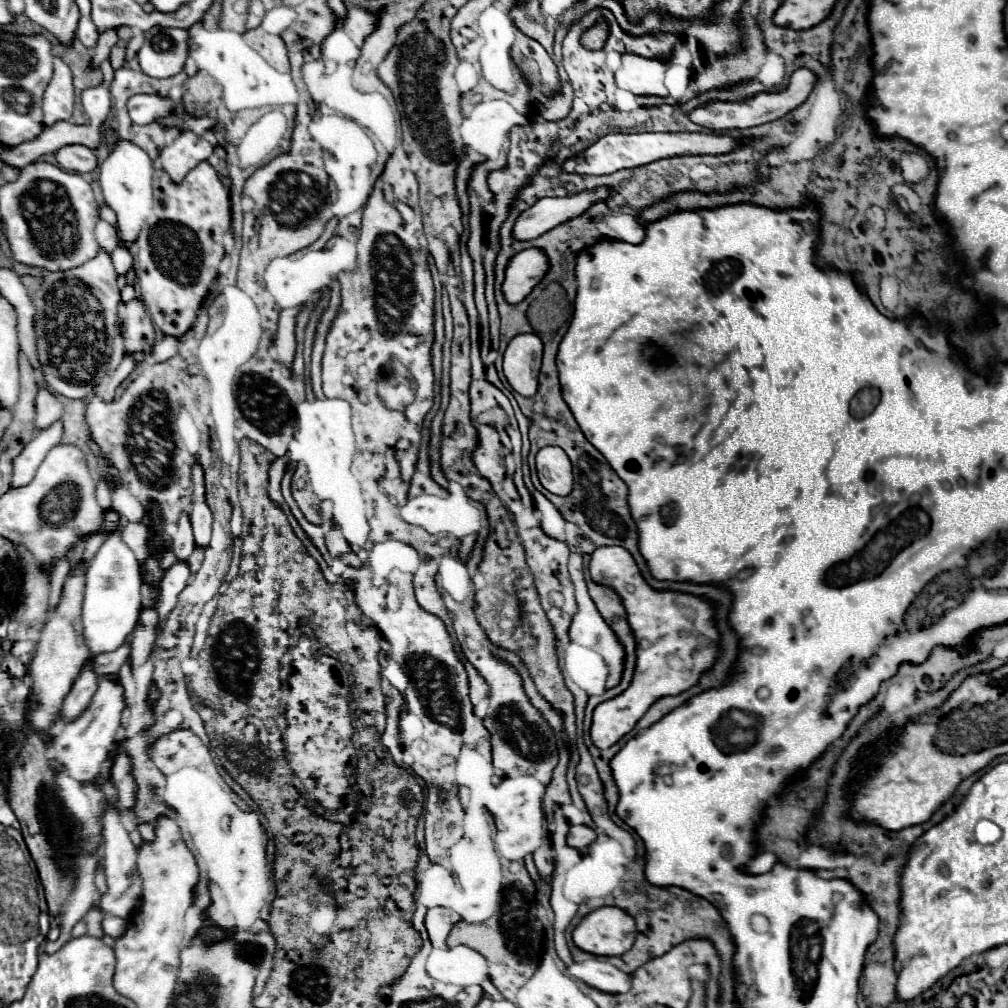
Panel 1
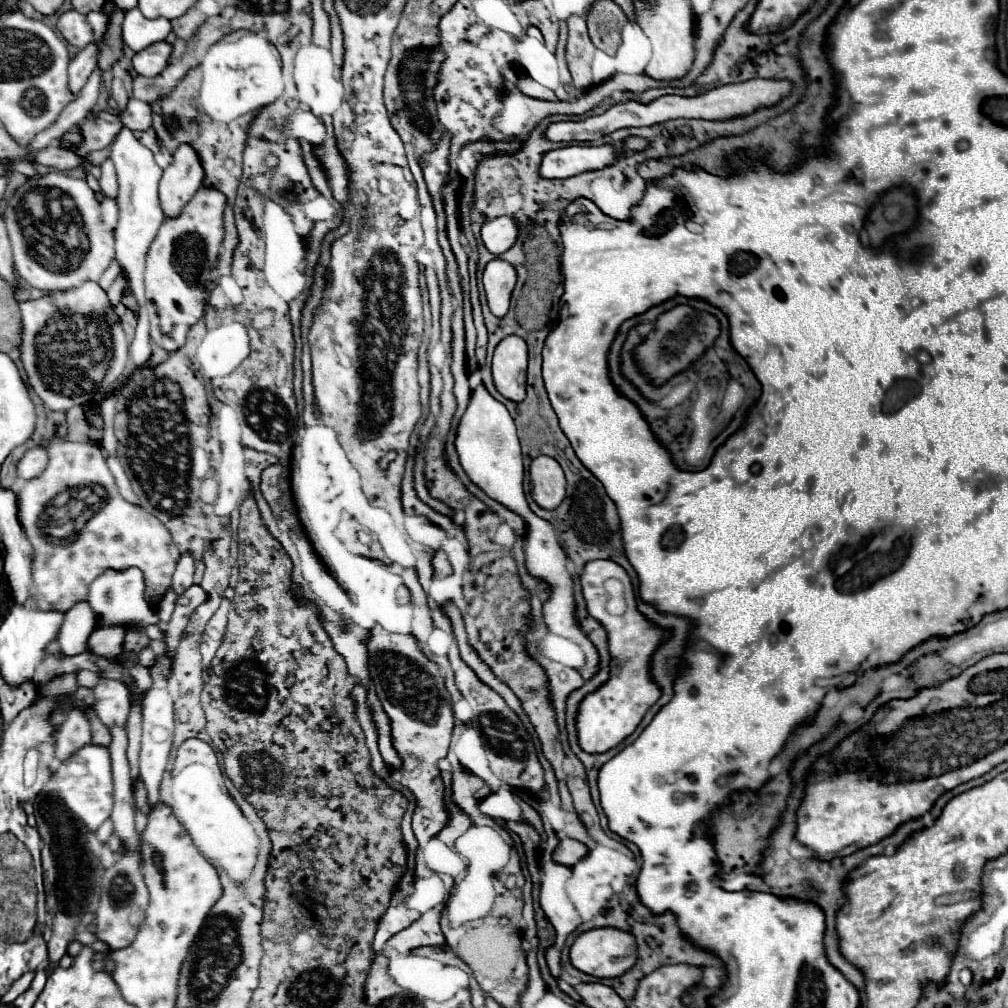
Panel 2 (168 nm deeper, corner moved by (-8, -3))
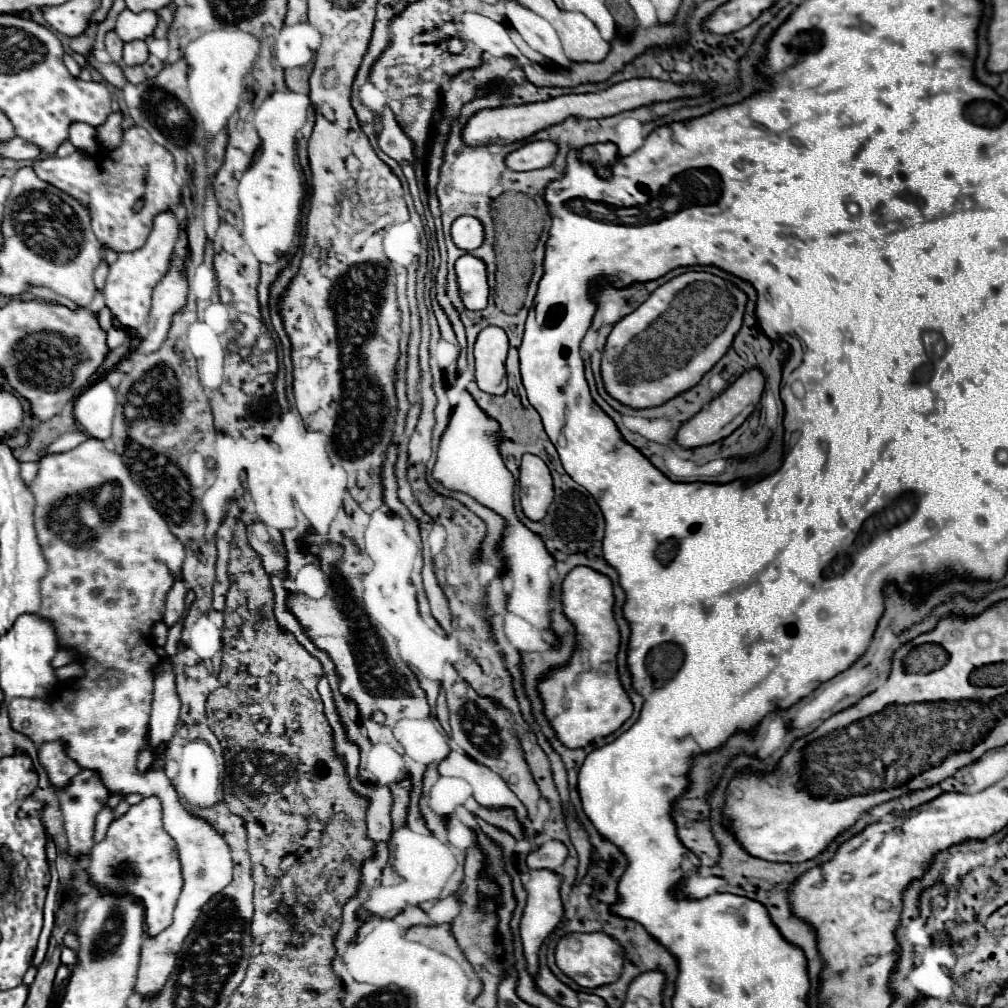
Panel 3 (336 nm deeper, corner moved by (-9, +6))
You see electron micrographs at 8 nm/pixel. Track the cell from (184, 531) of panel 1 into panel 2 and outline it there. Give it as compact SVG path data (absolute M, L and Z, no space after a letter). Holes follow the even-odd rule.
M186 551L184 555L180 555L176 563L176 571L172 577L174 591L182 593L184 589L188 589L188 585L192 585L192 577L194 577L194 557L190 551Z

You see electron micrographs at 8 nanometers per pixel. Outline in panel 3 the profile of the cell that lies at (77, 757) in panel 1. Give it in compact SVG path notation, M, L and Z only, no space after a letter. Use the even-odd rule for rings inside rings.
M81 770L65 788L65 792L59 792L59 808L63 814L65 822L65 834L67 834L67 854L69 856L85 856L93 848L93 826L95 826L95 816L99 810L105 806L109 798L109 792L105 792L105 786L101 780L97 780L97 772L85 772Z

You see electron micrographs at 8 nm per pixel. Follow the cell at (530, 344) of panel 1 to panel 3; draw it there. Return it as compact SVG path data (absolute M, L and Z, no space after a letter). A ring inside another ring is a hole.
M487 326L477 334L475 356L475 380L479 390L487 394L505 392L505 352L509 348L507 334L497 326Z

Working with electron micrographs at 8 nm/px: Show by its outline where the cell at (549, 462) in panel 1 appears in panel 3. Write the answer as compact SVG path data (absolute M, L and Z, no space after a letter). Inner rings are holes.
M525 454L521 458L519 500L523 514L533 522L543 520L549 504L553 502L553 480L549 476L549 468L533 454Z

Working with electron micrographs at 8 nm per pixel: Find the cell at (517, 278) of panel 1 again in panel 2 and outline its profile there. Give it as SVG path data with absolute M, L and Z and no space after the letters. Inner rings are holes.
M494 259L492 263L486 265L484 289L486 289L490 311L496 317L504 317L508 313L510 301L512 301L512 291L516 287L516 279L518 279L518 273L516 273L514 265L508 261Z

